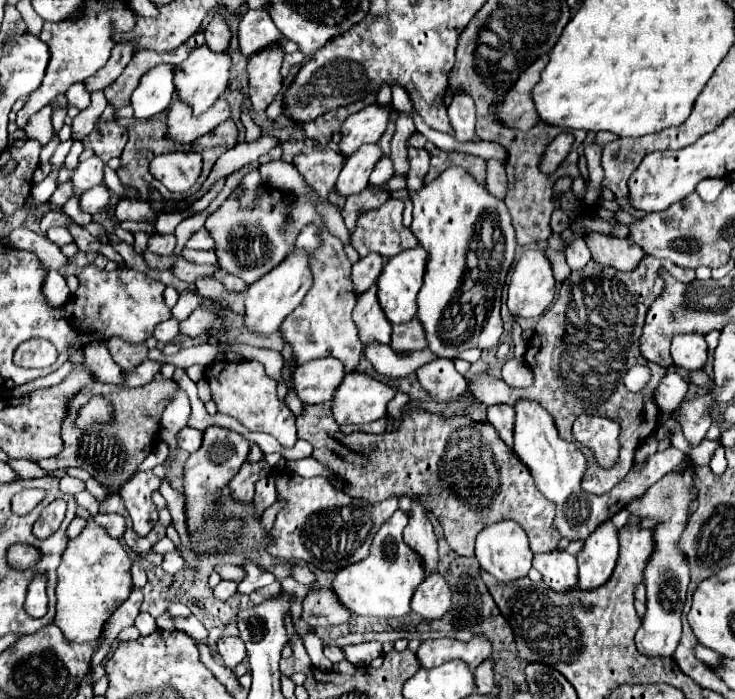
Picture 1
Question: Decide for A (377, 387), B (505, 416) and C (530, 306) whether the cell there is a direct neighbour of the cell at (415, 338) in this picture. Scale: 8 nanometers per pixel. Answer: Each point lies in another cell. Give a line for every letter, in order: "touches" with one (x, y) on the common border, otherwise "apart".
A: apart
B: apart
C: apart

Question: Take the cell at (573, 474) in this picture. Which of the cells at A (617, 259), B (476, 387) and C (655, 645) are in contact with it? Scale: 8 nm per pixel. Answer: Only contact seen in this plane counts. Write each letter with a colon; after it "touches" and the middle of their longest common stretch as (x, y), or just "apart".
A: apart
B: touches (583, 473)
C: touches (651, 485)

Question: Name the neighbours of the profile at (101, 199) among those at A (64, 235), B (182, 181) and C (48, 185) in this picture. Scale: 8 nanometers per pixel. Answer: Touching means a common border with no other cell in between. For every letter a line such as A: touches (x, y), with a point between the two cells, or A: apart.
A: apart
B: apart
C: apart

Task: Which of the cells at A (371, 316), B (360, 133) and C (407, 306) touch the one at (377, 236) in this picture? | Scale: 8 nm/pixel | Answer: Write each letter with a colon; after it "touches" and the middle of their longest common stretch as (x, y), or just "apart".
A: apart
B: apart
C: touches (401, 251)

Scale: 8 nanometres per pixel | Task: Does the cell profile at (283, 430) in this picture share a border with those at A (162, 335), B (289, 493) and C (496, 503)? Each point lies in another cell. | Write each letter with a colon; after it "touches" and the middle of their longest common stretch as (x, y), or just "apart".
A: apart
B: apart
C: touches (296, 427)

